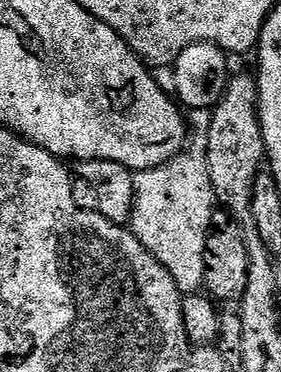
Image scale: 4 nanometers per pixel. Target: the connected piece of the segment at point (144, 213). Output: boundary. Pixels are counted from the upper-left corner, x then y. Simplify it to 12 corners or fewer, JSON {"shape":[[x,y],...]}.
{"shape":[[211,111],[189,146],[134,172],[130,231],[183,293],[205,284],[217,210]]}

